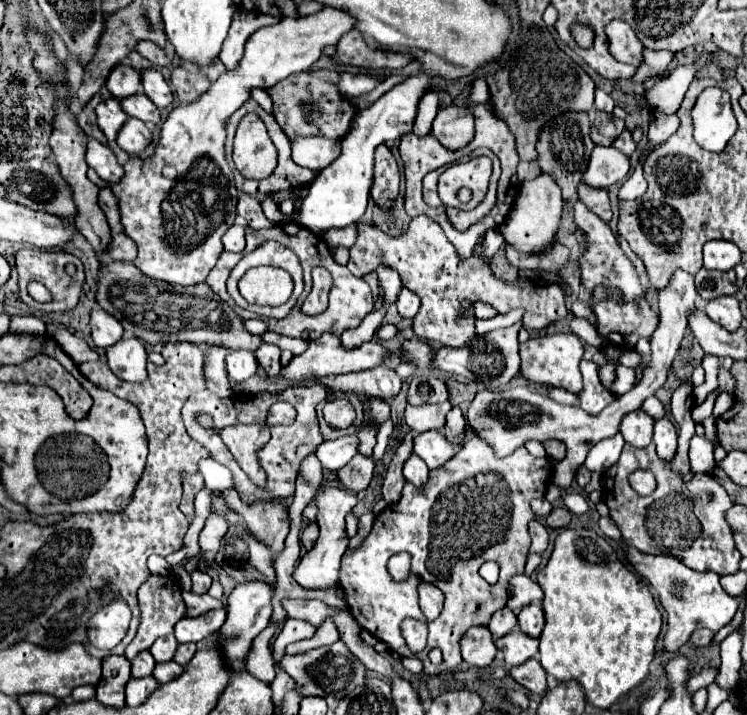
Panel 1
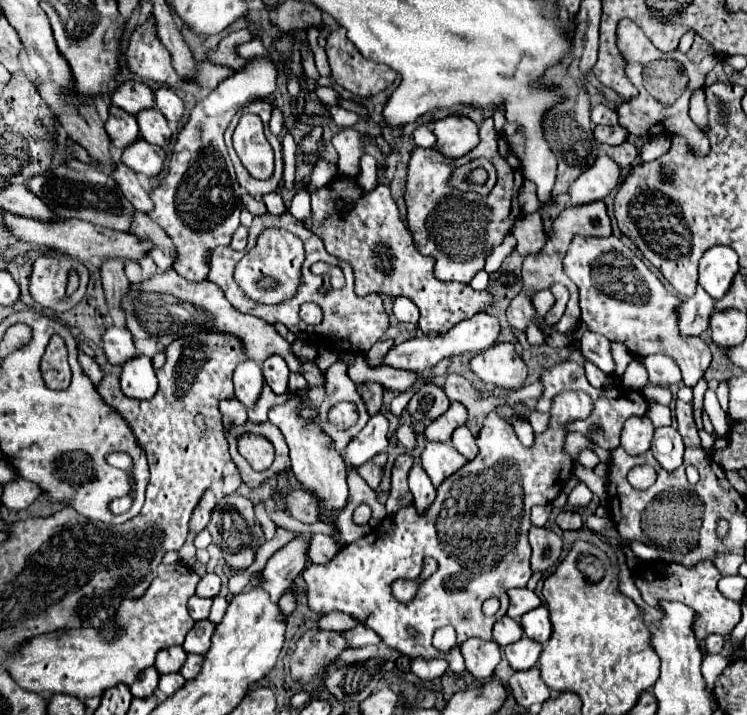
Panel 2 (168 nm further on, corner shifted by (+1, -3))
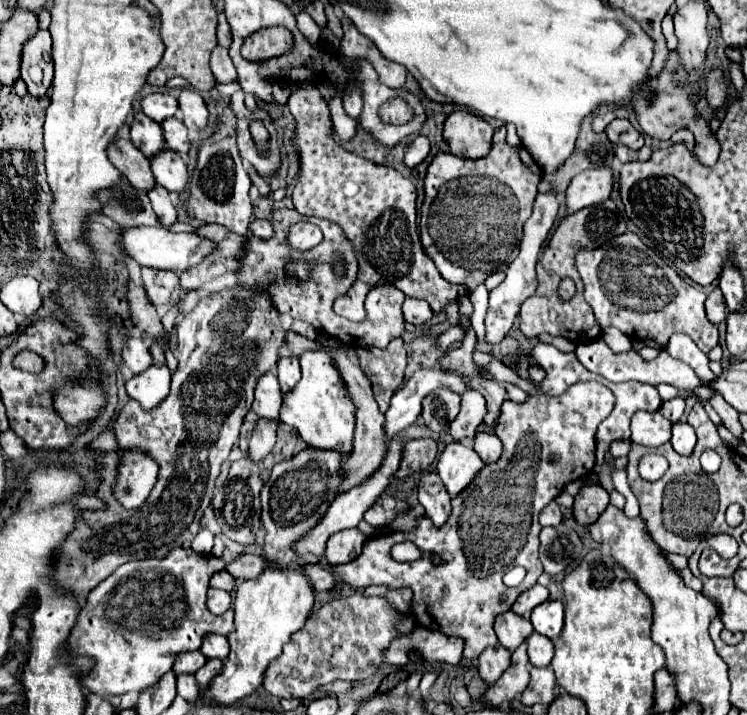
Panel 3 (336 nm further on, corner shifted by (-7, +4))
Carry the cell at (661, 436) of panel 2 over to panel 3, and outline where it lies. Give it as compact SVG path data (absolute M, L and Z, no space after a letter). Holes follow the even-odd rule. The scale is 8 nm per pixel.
M674 423L672 425L672 439L670 439L672 447L676 453L680 455L690 455L694 451L694 445L696 445L696 433L694 429L688 425L688 423Z

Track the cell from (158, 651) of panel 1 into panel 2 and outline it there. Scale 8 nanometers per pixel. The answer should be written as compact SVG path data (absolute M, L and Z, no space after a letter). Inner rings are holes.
M172 646L166 650L160 650L156 656L156 670L160 674L172 674L172 672L180 672L180 666L184 664L186 652L182 650L182 646Z

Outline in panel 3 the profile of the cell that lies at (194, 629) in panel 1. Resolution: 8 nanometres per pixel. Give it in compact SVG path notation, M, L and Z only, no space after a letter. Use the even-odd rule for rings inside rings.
M208 633L204 639L202 639L202 647L200 651L210 659L210 657L216 657L216 659L226 659L228 657L228 639L222 637L222 635L214 635L214 633Z

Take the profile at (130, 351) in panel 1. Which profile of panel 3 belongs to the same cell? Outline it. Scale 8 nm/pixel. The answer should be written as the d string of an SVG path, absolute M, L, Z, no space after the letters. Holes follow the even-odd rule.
M150 365L146 371L134 375L126 383L126 391L132 399L136 399L144 409L156 407L160 399L168 395L170 389L170 369L166 365Z

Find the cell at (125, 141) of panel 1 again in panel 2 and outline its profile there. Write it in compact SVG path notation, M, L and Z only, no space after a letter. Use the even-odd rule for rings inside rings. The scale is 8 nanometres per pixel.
M136 140L122 154L122 162L130 170L134 170L138 174L144 174L148 178L154 178L162 172L164 158L166 158L166 152L160 146L152 146L144 140Z

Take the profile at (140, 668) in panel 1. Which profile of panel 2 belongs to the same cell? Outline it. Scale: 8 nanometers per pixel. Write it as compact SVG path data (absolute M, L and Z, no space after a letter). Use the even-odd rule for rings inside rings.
M156 668L144 670L144 672L136 678L136 682L130 686L132 696L134 696L134 698L148 698L148 696L152 696L154 690L156 690L156 686L158 686L158 678L160 678L160 674L156 672Z

